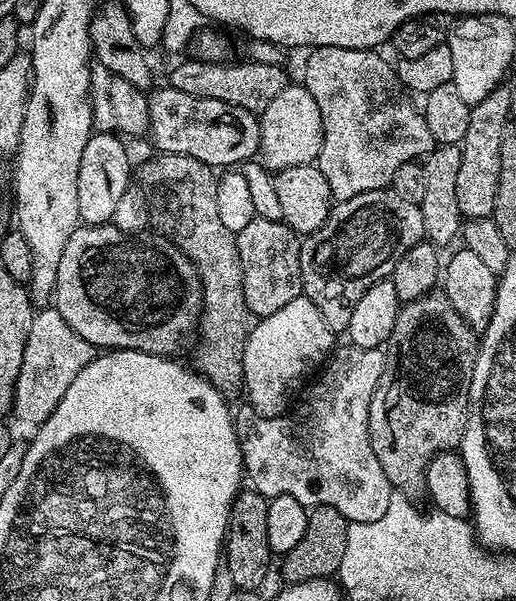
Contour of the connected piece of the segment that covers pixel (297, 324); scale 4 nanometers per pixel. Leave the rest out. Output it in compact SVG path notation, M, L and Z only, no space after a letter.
M302 295L293 299L293 303L285 303L285 307L281 307L281 311L273 311L273 315L258 318L250 326L245 343L243 383L245 394L247 393L246 400L262 417L282 417L284 413L288 412L290 405L287 404L290 403L291 396L303 384L305 384L304 386L308 384L307 376L311 372L314 374L328 360L329 354L336 344L334 341L337 341L336 334L332 333L331 328L325 323L325 319L321 319L321 311L317 311L315 304Z

